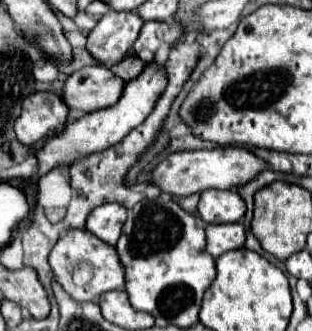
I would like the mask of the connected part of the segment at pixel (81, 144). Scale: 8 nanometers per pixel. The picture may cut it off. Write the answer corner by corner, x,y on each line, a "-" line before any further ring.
156,62
146,64
144,72
136,80
124,86
124,94
114,106
96,110
94,114
84,114
74,124
68,124
60,136
46,140
46,144
36,152
40,162
38,176
50,172
56,166
72,164
72,160
88,156
90,152
100,152
118,144
124,136
128,136
130,130
134,130
138,124
142,124
142,120
146,120
146,116
150,114
150,108
154,108
154,100
158,98
158,92
162,92
164,86
166,86
166,76
162,76
162,66
158,66

